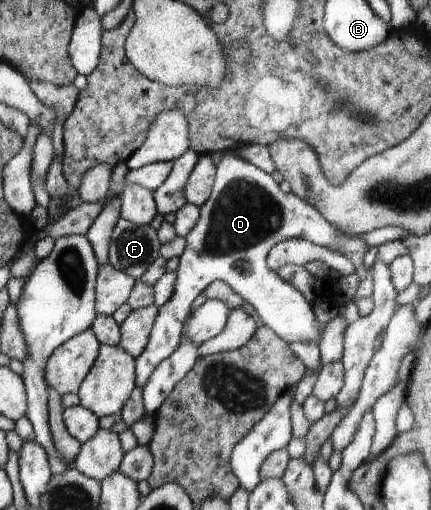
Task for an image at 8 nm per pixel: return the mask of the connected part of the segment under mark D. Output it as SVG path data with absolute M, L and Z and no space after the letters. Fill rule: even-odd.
M228 150L216 167L210 197L199 207L199 220L185 237L187 244L179 256L172 297L159 307L147 346L135 358L136 384L141 389L154 368L180 345L181 331L195 297L212 282L222 282L231 287L256 309L264 326L285 342L314 340L319 345L323 331L314 320L311 303L294 285L280 280L268 269L268 252L280 242L297 238L339 252L354 264L359 280L369 272L362 265L368 249L364 242L335 229L313 205L295 193L282 192L270 174Z

